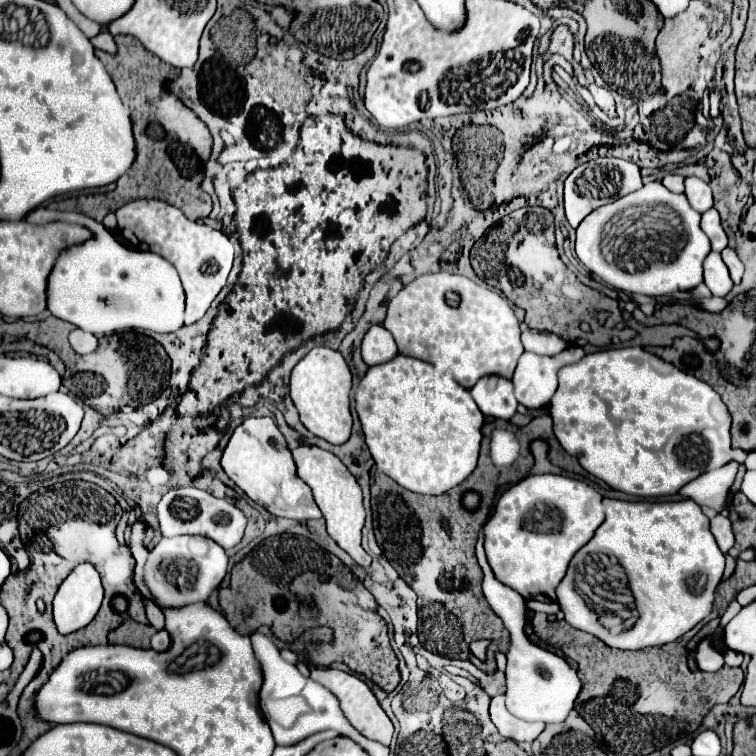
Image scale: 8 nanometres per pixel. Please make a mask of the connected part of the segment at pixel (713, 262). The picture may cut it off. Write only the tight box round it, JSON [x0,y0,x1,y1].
[705,251,733,297]

